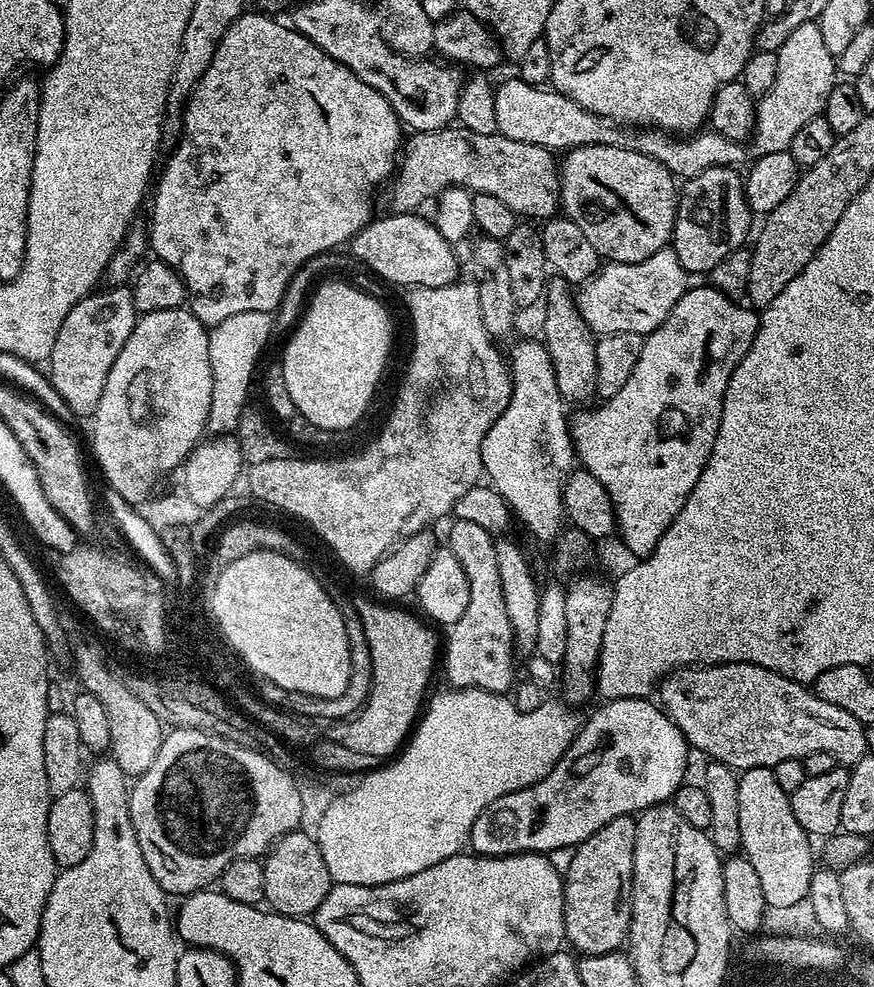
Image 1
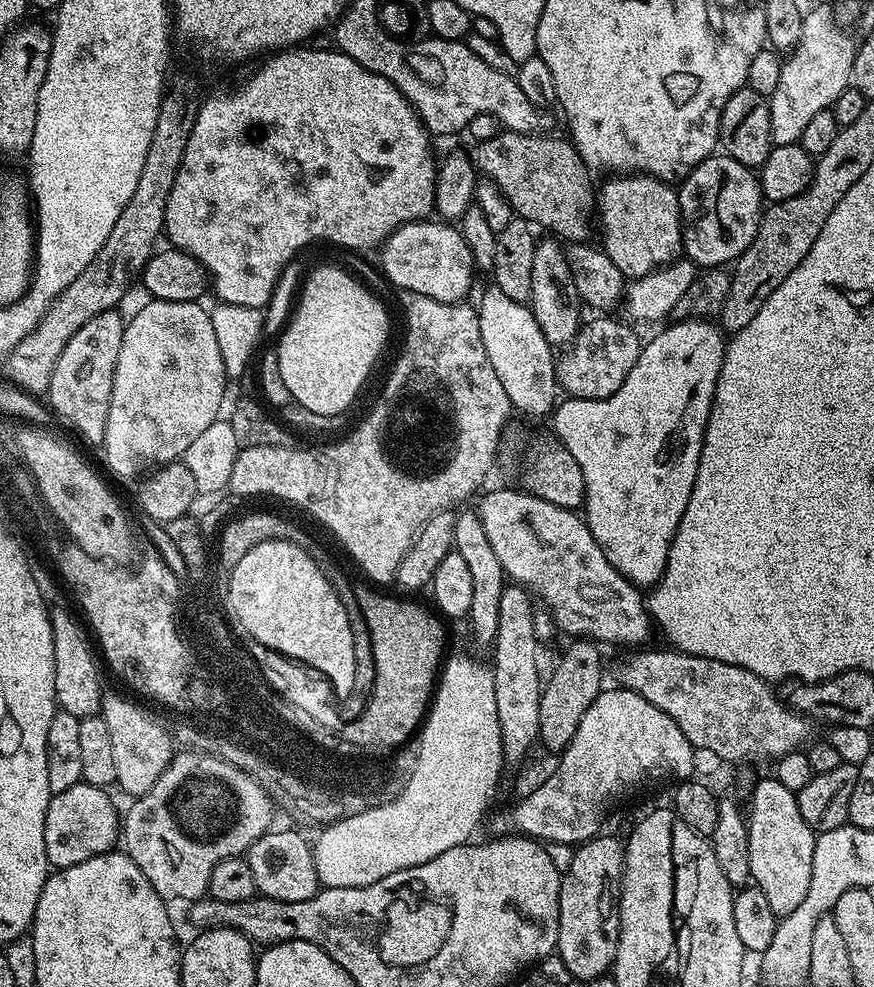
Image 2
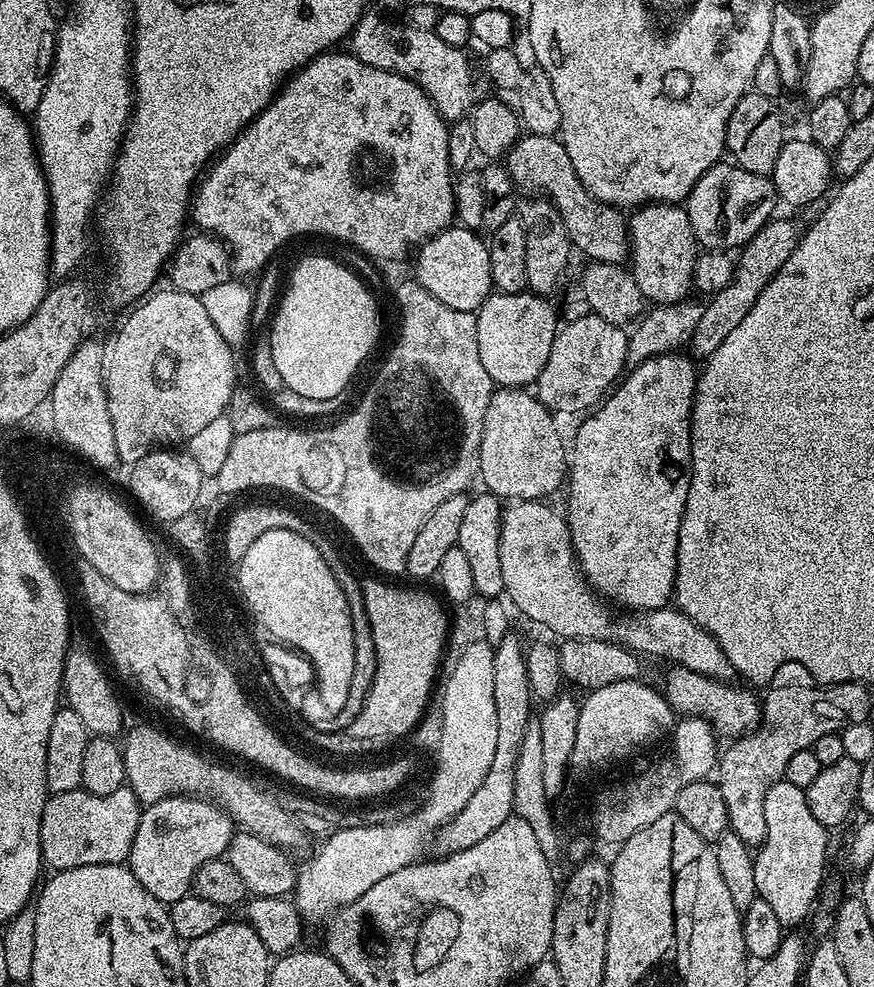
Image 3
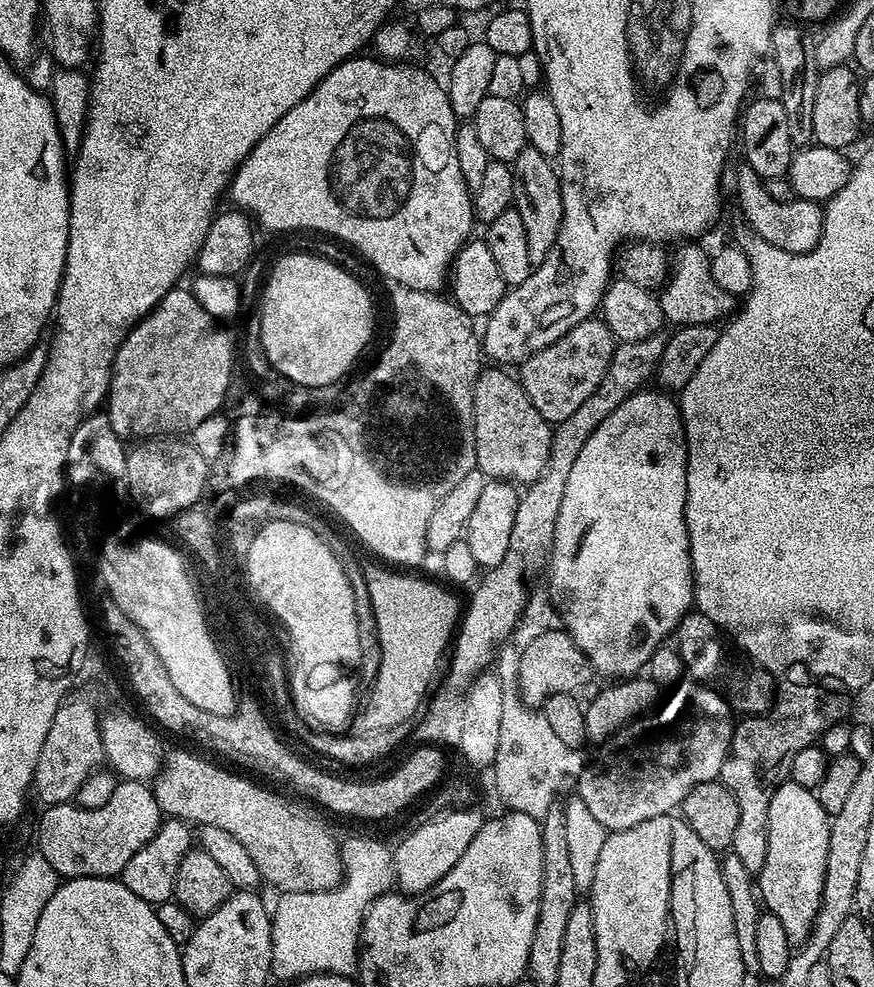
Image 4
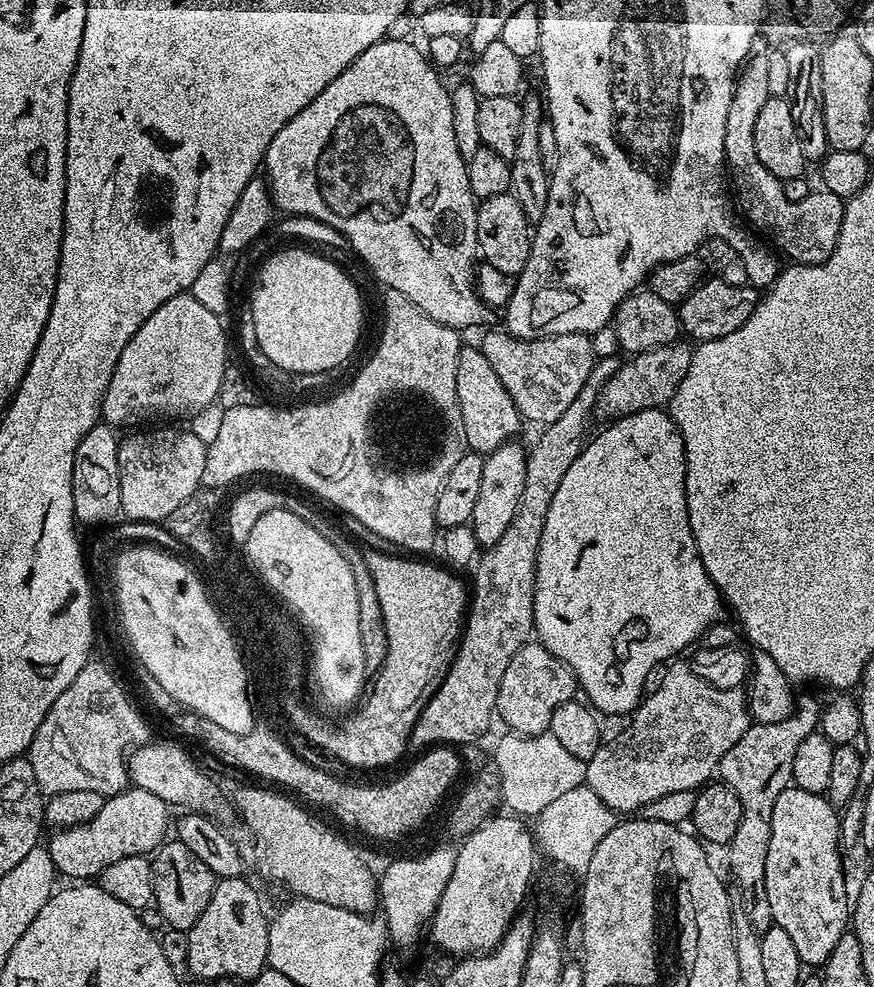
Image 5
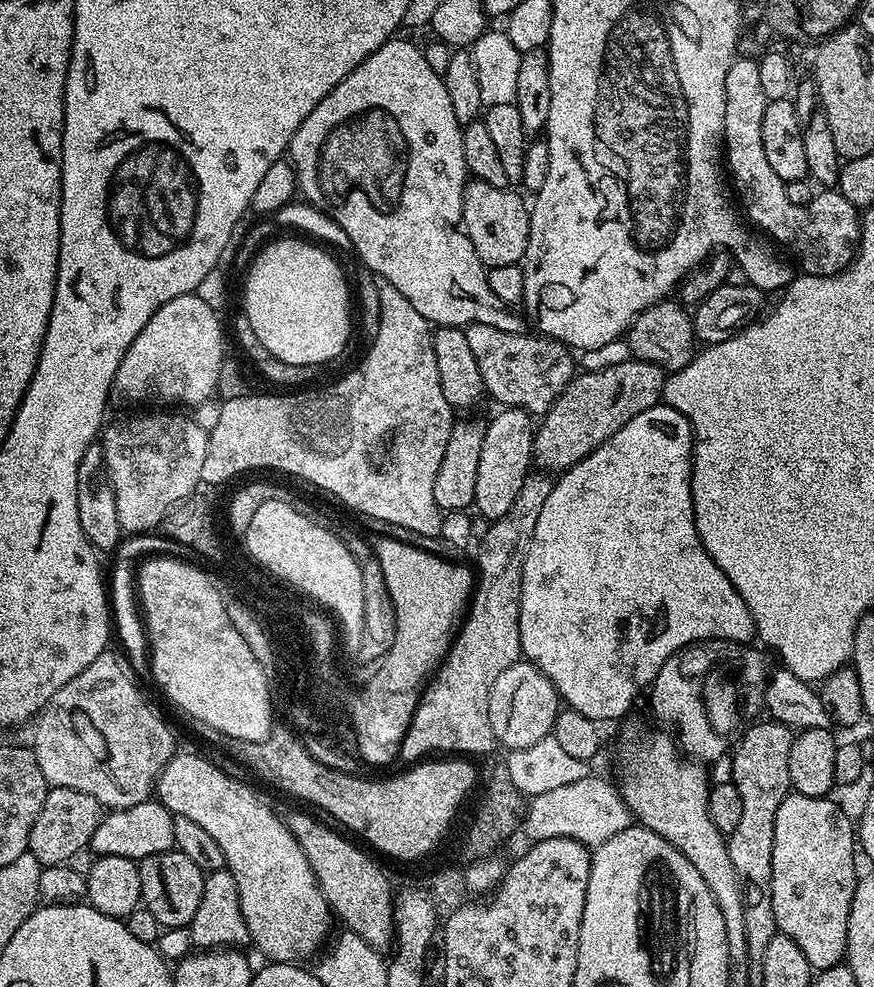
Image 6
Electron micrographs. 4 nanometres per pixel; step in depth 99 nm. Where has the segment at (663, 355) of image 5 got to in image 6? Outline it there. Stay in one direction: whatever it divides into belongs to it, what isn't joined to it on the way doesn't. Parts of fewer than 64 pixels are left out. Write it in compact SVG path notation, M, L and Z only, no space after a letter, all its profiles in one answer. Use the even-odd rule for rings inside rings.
M627 359L596 368L593 372L581 371L573 375L566 390L562 390L550 410L543 413L541 420L544 421L541 424L539 421L535 429L532 455L537 469L548 474L567 472L572 465L602 446L602 442L618 434L630 418L661 403L666 385L665 369L645 360Z

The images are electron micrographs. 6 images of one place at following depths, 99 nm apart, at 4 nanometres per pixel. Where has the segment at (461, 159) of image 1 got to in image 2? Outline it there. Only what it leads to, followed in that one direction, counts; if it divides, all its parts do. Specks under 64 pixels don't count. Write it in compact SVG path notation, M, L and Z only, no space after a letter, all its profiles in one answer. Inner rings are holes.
M508 129L499 131L496 136L492 139L486 139L484 141L479 141L474 147L475 150L471 151L471 159L474 162L474 166L477 171L484 175L487 179L490 179L499 186L499 189L502 190L503 196L507 198L507 201L510 202L513 213L519 218L524 219L528 223L534 225L535 227L542 226L551 232L551 235L557 236L559 239L568 241L568 242L584 242L589 239L588 234L590 232L590 218L594 216L595 209L595 193L596 188L590 180L590 170L585 164L584 160L580 157L580 152L577 151L574 144L569 139L556 138L554 136L544 136L548 134L541 133L518 133L512 132Z

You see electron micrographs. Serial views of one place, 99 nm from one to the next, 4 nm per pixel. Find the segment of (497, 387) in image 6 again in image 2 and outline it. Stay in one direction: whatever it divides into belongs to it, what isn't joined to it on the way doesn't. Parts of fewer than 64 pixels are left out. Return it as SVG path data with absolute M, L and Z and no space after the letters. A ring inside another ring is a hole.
M592 320L581 327L579 334L571 344L559 353L556 360L556 382L564 388L569 397L577 400L601 400L610 398L622 382L626 382L626 374L638 362L638 354L642 347L642 339L635 332L631 323L620 320Z

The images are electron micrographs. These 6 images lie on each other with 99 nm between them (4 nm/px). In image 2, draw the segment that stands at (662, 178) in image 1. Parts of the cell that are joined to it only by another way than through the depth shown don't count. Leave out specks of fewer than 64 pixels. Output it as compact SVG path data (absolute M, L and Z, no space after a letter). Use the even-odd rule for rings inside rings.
M616 174L605 180L595 193L595 211L598 220L600 216L599 243L610 262L625 278L635 278L677 259L683 242L677 189L669 181L643 174Z

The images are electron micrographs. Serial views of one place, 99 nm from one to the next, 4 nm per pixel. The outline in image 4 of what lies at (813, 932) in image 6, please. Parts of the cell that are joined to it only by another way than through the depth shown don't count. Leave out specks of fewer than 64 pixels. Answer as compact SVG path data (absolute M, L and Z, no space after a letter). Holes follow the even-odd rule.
M785 782L778 786L778 790L774 790L774 798L770 798L770 826L768 827L768 849L766 850L766 862L762 866L762 870L758 873L758 896L762 901L763 907L774 914L774 918L778 918L782 922L782 926L786 930L786 938L794 946L804 943L810 934L810 930L814 926L814 920L818 914L818 908L822 902L822 888L826 882L826 850L830 846L830 817L826 810L822 810L822 806L818 802L815 791L806 786L798 786L791 782Z

